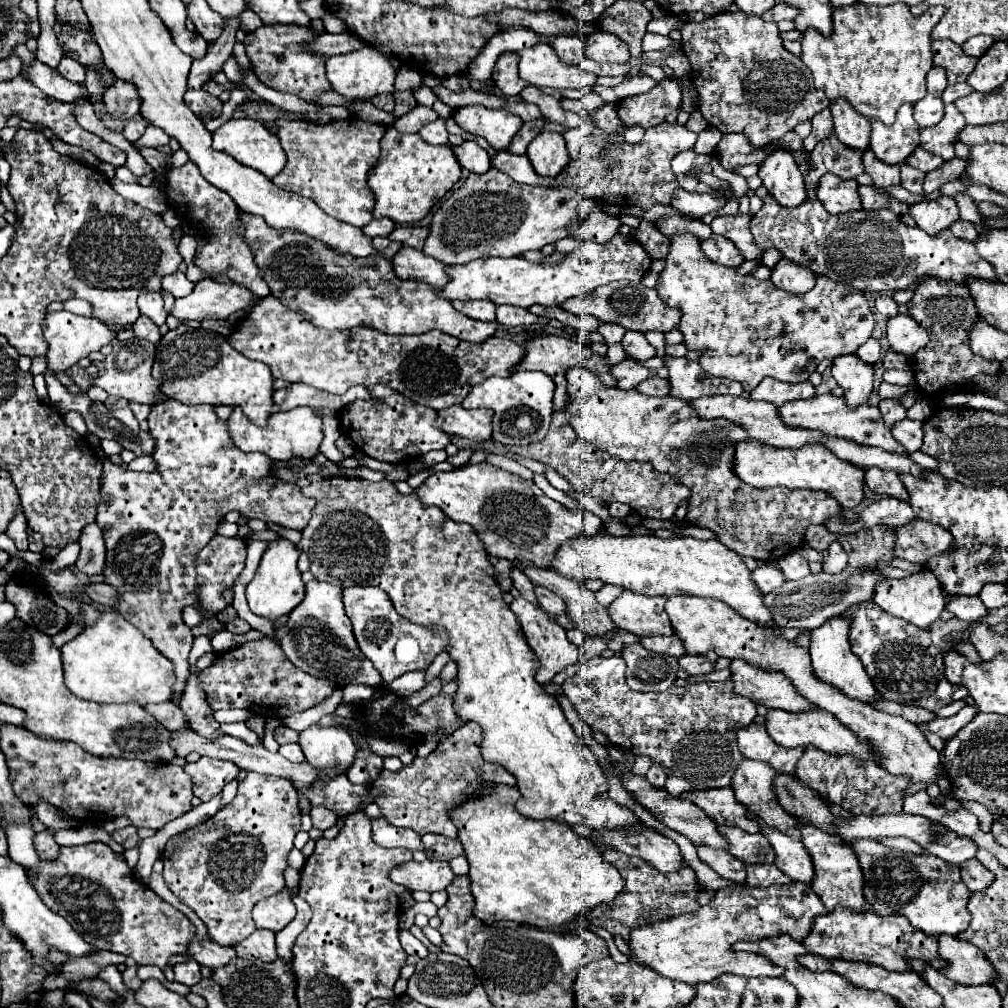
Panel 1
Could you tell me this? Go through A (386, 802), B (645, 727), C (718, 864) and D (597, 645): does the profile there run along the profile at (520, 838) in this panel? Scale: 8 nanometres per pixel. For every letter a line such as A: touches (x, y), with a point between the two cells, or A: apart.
A: touches (474, 798)
B: apart
C: apart
D: apart

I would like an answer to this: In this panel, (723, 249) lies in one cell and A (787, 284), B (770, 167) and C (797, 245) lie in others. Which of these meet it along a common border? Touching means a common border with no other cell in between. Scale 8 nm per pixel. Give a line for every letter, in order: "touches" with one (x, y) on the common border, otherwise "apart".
A: apart
B: apart
C: apart

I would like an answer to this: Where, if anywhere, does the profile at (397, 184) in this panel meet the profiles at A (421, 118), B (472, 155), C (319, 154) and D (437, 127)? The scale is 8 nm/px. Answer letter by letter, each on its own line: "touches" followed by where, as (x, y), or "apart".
A: touches (403, 133)
B: touches (456, 157)
C: touches (368, 173)
D: touches (431, 143)

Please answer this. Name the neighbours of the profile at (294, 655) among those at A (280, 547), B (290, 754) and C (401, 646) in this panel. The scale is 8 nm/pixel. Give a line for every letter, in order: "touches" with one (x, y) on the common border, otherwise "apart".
A: touches (300, 601)
B: apart
C: touches (356, 641)

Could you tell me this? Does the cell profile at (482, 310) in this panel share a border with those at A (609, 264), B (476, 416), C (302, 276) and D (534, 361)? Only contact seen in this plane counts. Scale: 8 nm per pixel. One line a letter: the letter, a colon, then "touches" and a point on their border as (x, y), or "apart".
A: touches (477, 299)
B: apart
C: touches (467, 316)
D: apart

